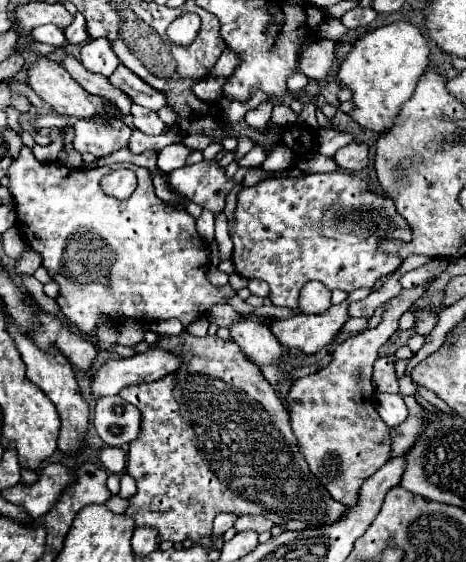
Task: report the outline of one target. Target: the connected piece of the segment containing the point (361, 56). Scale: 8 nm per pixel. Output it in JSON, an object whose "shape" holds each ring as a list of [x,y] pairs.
{"shape":[[[393,22],[375,28],[353,42],[353,48],[337,68],[335,82],[341,88],[349,88],[353,92],[351,102],[355,108],[349,116],[359,126],[383,134],[393,128],[401,104],[413,96],[413,90],[419,78],[427,72],[429,64],[429,46],[419,28],[409,22]]]}

